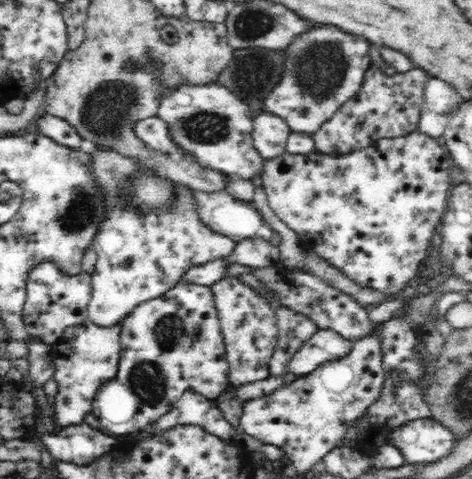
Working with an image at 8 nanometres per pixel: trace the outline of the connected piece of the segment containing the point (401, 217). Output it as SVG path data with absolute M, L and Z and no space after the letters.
M417 130L405 134L405 137L383 138L373 146L357 150L349 154L332 155L325 152L311 152L308 154L292 154L283 152L275 157L266 159L262 163L262 168L256 182L266 193L268 202L275 215L279 216L297 235L300 243L305 249L317 252L319 257L328 260L329 264L339 268L347 277L353 279L361 287L378 289L386 293L389 297L401 293L404 288L411 285L419 277L421 261L425 261L425 251L429 247L429 241L436 232L435 227L441 221L449 194L449 172L454 159L447 152L442 141L431 138Z

